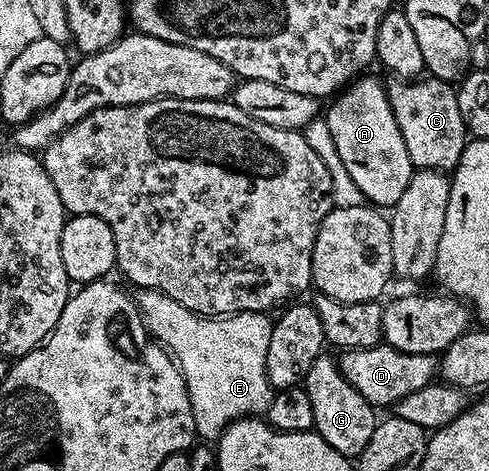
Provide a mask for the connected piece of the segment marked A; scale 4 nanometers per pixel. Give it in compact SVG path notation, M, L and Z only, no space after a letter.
M354 78L343 93L332 100L334 103L329 112L324 112L323 118L327 121L327 129L331 129L331 137L335 137L335 149L339 149L339 157L343 157L347 173L351 173L351 181L363 189L370 204L391 209L395 201L403 197L403 189L407 189L407 181L411 181L415 168L411 157L407 157L403 133L399 133L399 125L395 125L386 84L365 78Z

